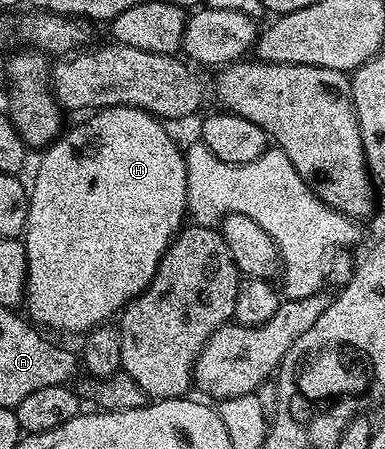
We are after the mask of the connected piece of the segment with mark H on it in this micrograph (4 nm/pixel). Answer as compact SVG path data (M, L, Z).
M101 108L90 113L88 120L80 122L76 128L68 127L53 144L42 149L39 173L35 185L29 188L27 205L27 226L25 247L27 250L27 286L25 289L26 315L32 324L44 329L56 328L59 332L80 332L86 334L100 324L110 321L128 303L144 292L159 269L159 260L172 240L184 227L187 210L187 158L184 149L167 133L168 125L160 117L140 108Z

